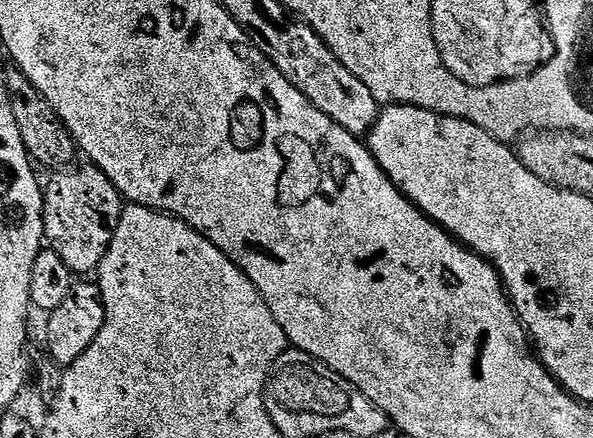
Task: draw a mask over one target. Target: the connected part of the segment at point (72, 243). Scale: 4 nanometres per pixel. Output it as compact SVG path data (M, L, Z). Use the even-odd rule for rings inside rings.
M87 168L87 171L76 173L75 177L67 177L63 174L49 175L46 181L48 181L48 185L42 191L45 241L73 274L79 274L79 272L95 273L118 230L118 222L124 207L118 205L116 192L113 192L112 188L109 187L104 176L90 168Z

